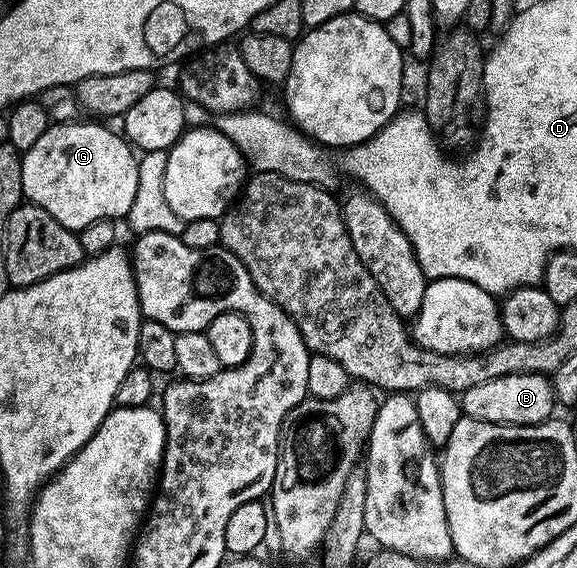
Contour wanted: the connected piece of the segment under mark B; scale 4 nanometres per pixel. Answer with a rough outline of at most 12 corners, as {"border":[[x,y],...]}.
{"border":[[541,372],[489,378],[461,394],[463,416],[541,424],[557,408]]}

